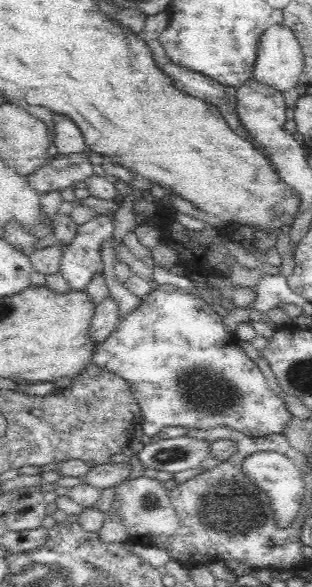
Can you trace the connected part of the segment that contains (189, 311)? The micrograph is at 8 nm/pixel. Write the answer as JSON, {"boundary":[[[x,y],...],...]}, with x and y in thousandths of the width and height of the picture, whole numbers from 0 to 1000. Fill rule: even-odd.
{"boundary":[[[506,484],[503,491],[487,492],[462,508],[452,516],[433,525],[423,535],[397,538],[375,552],[375,559],[353,567],[346,576],[333,578],[304,593],[304,601],[295,605],[295,618],[321,627],[333,627],[381,637],[391,644],[410,649],[410,654],[433,668],[436,681],[452,695],[446,719],[455,724],[455,738],[474,744],[500,743],[513,736],[513,729],[526,726],[599,726],[603,729],[692,729],[692,726],[737,726],[750,733],[766,733],[785,741],[804,744],[843,744],[872,738],[907,738],[910,722],[923,719],[923,712],[936,704],[910,688],[904,673],[885,673],[875,666],[859,663],[853,646],[827,622],[811,613],[788,608],[782,598],[763,589],[750,574],[731,571],[731,564],[718,560],[718,549],[705,535],[692,535],[679,528],[676,520],[654,513],[641,501],[596,497],[551,484]]]}

